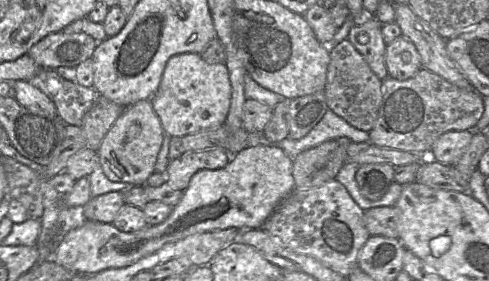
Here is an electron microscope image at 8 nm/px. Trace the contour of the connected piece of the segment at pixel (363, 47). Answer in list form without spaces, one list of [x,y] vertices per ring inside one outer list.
[[[376,18],[361,25],[354,24],[347,40],[363,56],[375,75],[384,80],[388,76],[388,70],[385,64],[387,45],[383,39],[382,25]]]

